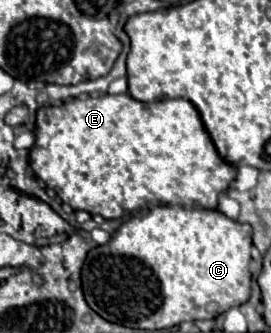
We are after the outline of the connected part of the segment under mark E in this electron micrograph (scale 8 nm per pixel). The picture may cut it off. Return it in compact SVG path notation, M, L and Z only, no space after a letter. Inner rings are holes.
M130 94L72 98L62 106L38 108L34 132L36 140L30 150L30 168L34 176L72 210L84 210L106 220L124 218L134 208L148 202L178 204L184 208L216 208L218 194L234 180L234 166L218 156L198 110L192 102L182 98L152 104L138 102Z

